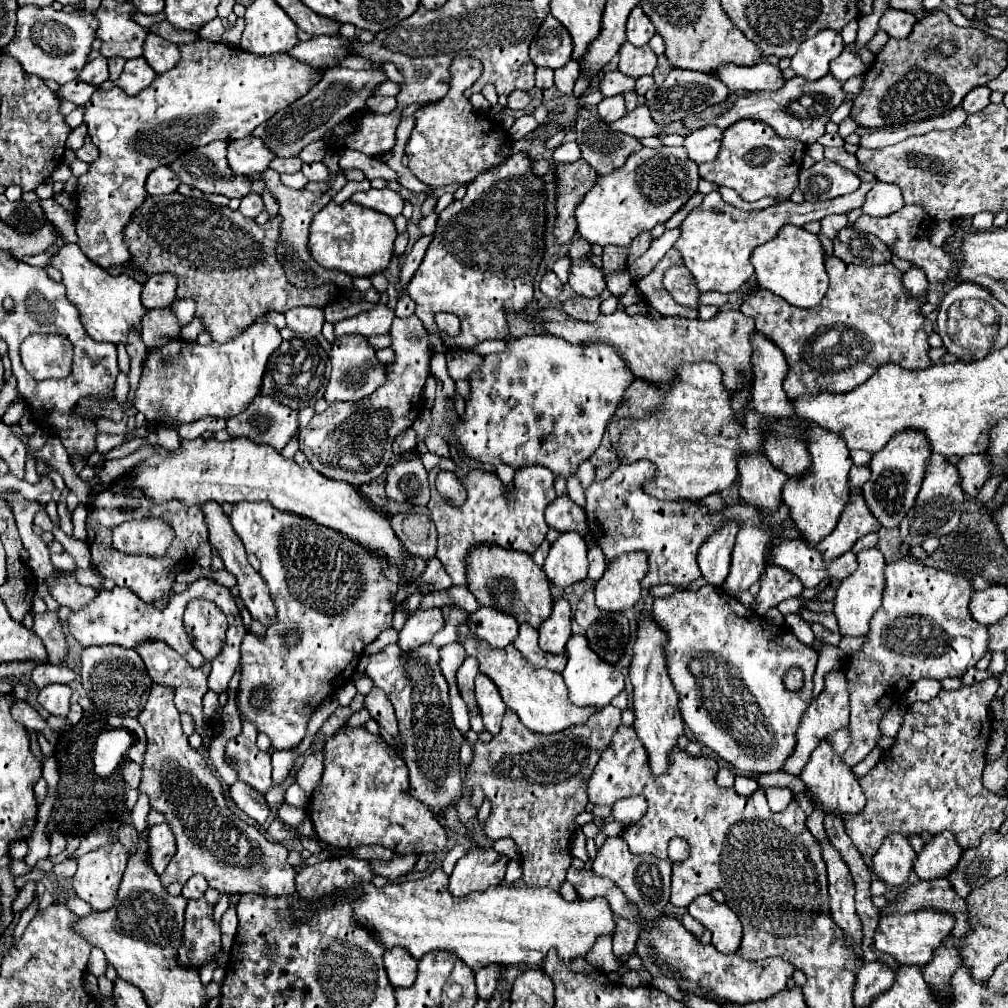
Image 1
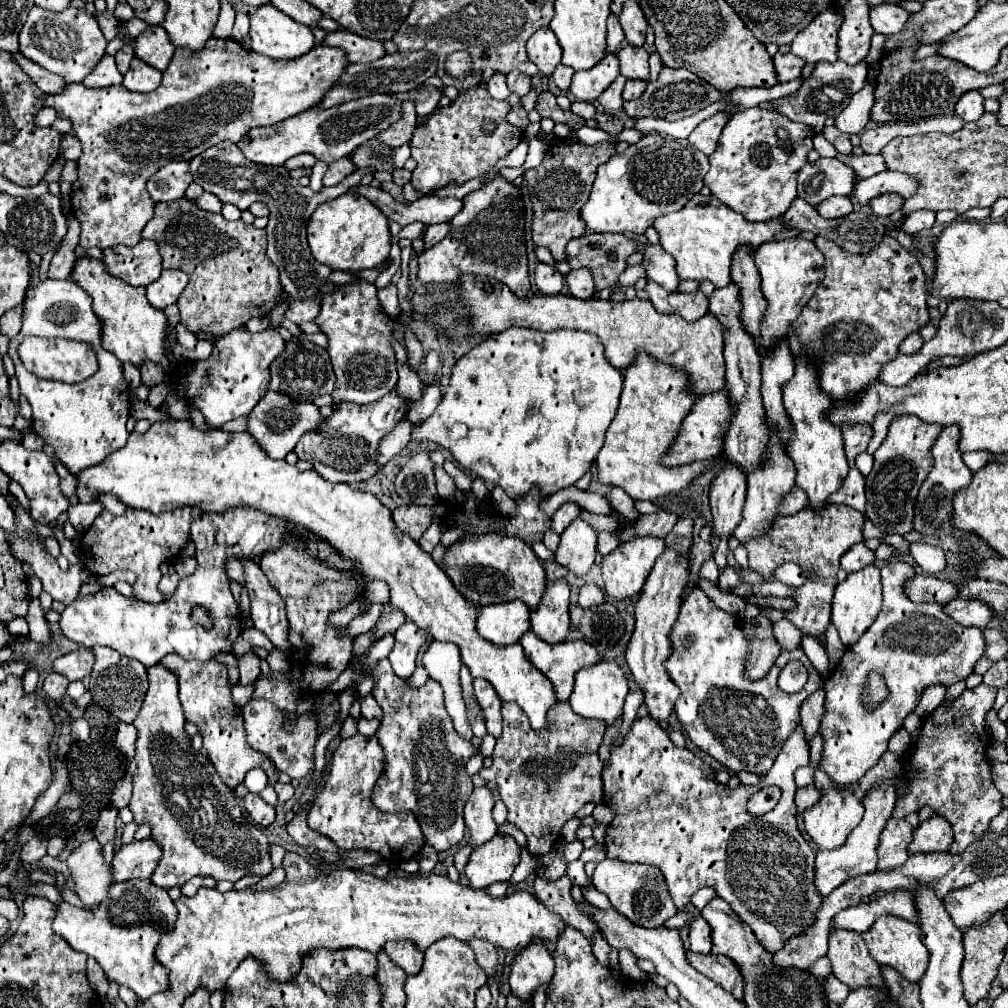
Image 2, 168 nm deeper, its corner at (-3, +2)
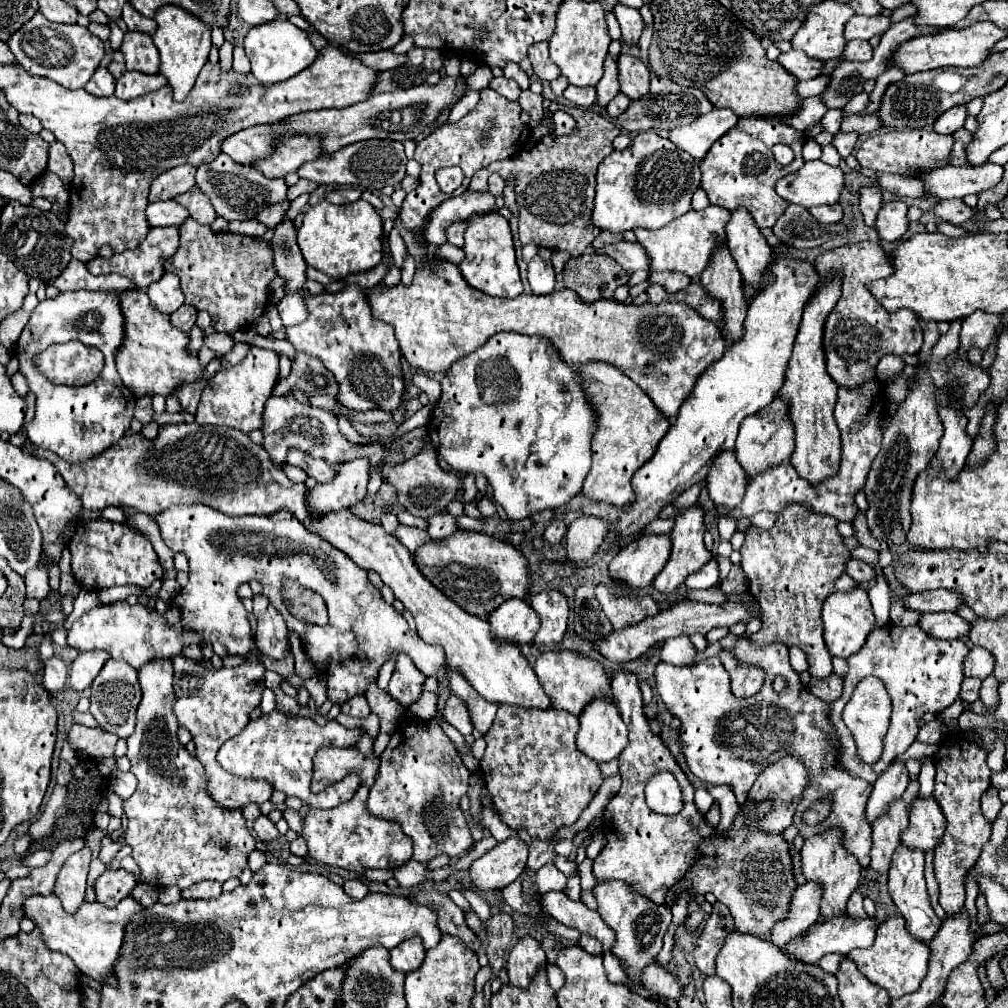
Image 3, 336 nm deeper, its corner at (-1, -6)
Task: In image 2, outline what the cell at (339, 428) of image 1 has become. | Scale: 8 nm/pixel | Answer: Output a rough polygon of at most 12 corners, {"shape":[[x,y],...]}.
{"shape":[[391,390],[341,402],[295,446],[327,482],[377,474],[381,440],[407,418]]}

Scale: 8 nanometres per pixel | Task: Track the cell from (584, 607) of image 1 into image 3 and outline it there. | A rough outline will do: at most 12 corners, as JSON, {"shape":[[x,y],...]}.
{"shape":[[597,586],[597,600],[613,629],[659,608],[651,596],[615,596]]}

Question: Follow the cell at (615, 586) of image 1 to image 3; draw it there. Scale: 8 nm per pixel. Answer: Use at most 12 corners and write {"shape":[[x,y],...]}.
{"shape":[[643,534],[611,560],[611,576],[645,588],[671,554],[669,534]]}

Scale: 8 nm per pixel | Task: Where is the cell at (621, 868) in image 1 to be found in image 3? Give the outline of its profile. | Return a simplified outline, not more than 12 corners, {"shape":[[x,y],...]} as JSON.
{"shape":[[623,882],[593,888],[615,932],[611,954],[641,984],[671,924],[671,908]]}

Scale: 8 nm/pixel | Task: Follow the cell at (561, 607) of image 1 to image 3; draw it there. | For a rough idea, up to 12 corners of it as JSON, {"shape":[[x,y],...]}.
{"shape":[[557,590],[531,596],[541,616],[535,646],[559,644],[567,630],[567,598]]}

